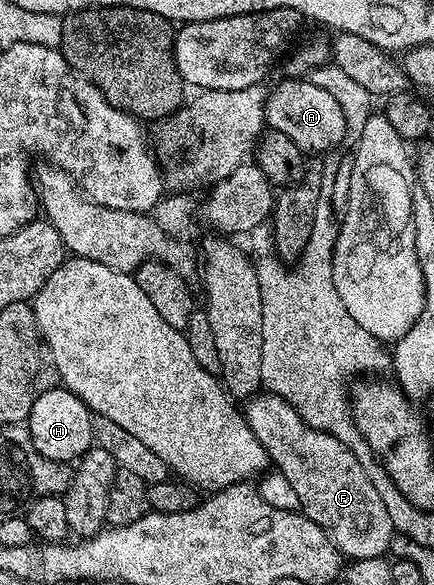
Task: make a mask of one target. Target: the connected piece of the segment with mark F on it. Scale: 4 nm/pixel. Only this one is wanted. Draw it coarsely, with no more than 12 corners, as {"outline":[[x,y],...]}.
{"outline":[[275,393],[244,416],[343,558],[396,532],[359,460]]}

